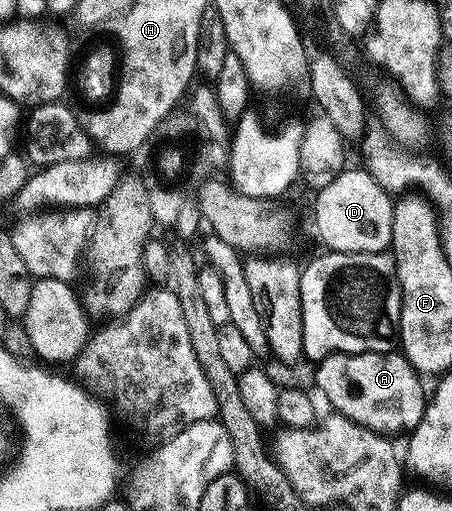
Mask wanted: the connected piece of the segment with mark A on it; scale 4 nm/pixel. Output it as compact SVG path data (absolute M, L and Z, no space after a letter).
M379 350L347 355L336 355L317 364L316 383L333 406L337 414L360 424L381 435L393 435L402 429L411 432L421 422L427 406L421 376L409 365L408 359L401 353L380 353Z

